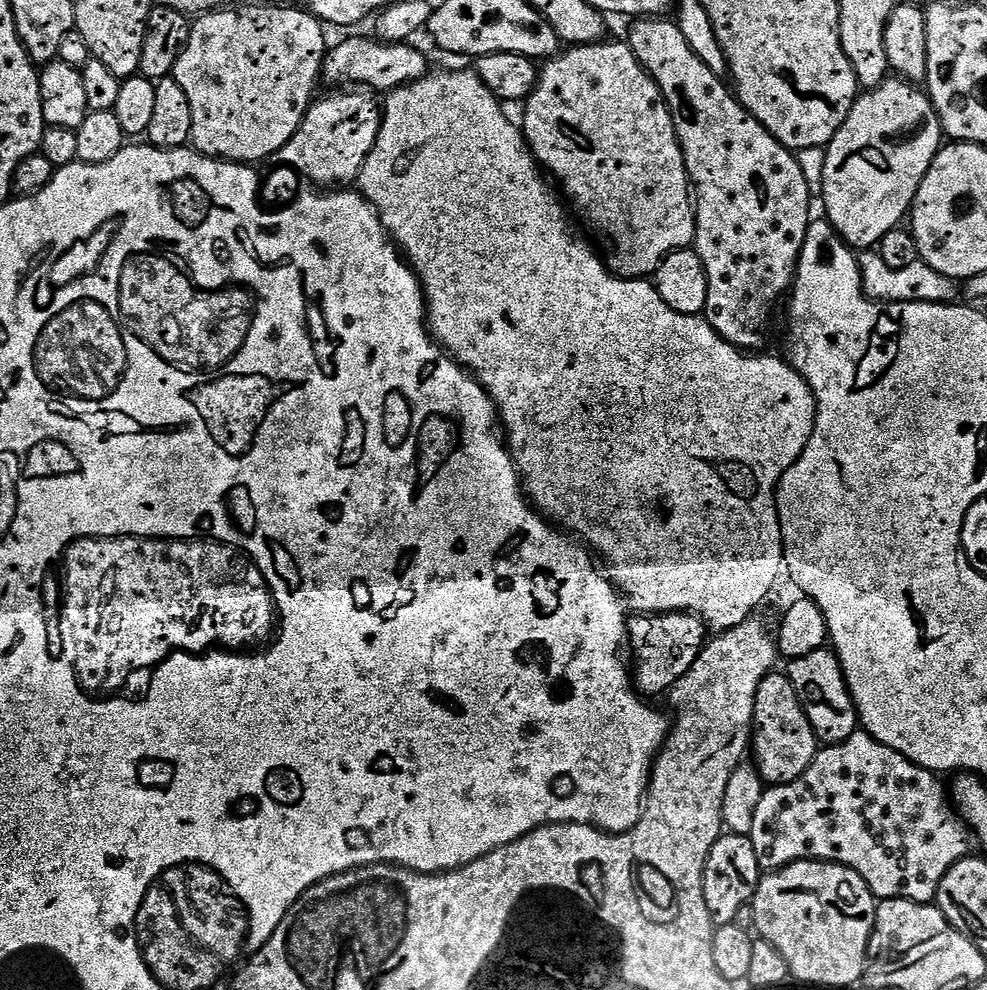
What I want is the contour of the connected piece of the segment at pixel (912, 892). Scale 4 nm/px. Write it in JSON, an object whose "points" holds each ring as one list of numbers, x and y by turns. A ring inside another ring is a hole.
{"points":[[857,730,853,736,842,744,833,744,824,746,817,751,812,764,804,771,798,779,789,784,777,784,769,787,758,802,758,810,754,810,754,826,752,827,752,841,754,842,754,854,758,854,758,862,761,869,775,870,777,868,785,868,786,865,794,863,796,860,826,860,829,864,844,864,851,868,856,864,854,871,860,875,864,872,862,878,868,876,865,880,868,883,870,891,876,888,873,896,877,892,900,892,900,888,904,888,904,894,900,898,909,900,915,904,932,904,936,898,936,892,940,889,942,878,947,874,958,861,965,859,969,855,968,852,968,836,970,840,970,829,963,820,960,819,955,807,950,806,946,799,946,788,940,785,941,777,937,773,930,772,926,768,907,760,898,750,894,750,890,746,886,746,882,742,870,735,870,733]]}

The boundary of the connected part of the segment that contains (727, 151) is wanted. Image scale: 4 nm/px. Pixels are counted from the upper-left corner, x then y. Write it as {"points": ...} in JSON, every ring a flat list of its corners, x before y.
{"points":[[640,18,635,21,636,24,632,28,632,33,626,37,626,43,631,48,632,53,636,55,636,61,652,76,652,81,660,87,660,92,664,95,664,101,668,103,668,109,672,115,672,121,676,127,676,137,682,146,682,154,686,162,686,170,691,187,694,189,694,207,696,209,696,238,694,241,694,251,702,258,702,266,706,270,706,278,708,279,708,293,706,294,706,306,704,312,708,324,713,330,719,334,728,344,743,350,745,353,752,354,760,348,768,340,768,323,772,320,772,311,781,304,789,295,790,289,794,283,796,274,796,265,800,262,800,251,804,248,804,239,808,233,810,223,810,215,808,211,812,208,812,196,806,178,802,174,802,166,799,159,784,145,779,144,773,136,759,124,740,103,739,99,730,91,721,77,716,76,714,71,706,66,706,62,702,62,698,58,698,54,690,48,686,42,686,38,682,36,682,30,679,29,677,21,672,18]]}

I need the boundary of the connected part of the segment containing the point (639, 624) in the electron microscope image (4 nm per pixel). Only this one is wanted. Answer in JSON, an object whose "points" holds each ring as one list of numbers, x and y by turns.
{"points":[[662,612,659,614,636,614,628,621,627,643,632,643,632,656,636,659,634,664,634,684,645,697,653,698,659,692,667,693,675,688,676,683,694,666,700,652,706,646,706,625,698,616,690,612]]}

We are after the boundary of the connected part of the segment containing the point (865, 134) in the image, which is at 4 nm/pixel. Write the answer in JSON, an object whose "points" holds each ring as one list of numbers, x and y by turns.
{"points":[[889,78,878,87,865,91,850,110,846,122,826,145,824,171,824,208,826,219,837,234,856,250,868,250,879,245,882,237,900,220,909,215,912,201,922,178,930,170,934,158,942,147,942,129,936,107,915,83]]}

